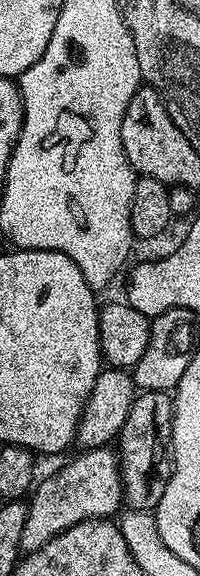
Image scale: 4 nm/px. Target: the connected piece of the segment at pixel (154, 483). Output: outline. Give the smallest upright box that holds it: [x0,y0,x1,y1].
[117,391,175,511]

